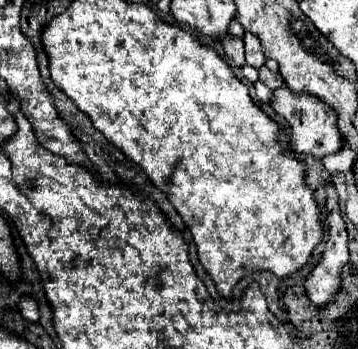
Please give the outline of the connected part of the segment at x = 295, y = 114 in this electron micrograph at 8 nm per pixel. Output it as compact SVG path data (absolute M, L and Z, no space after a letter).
M286 86L274 90L272 108L286 120L290 128L290 148L298 154L312 154L316 158L324 158L328 154L334 154L342 148L342 136L336 128L334 112L326 108L318 98L308 94L294 94Z

